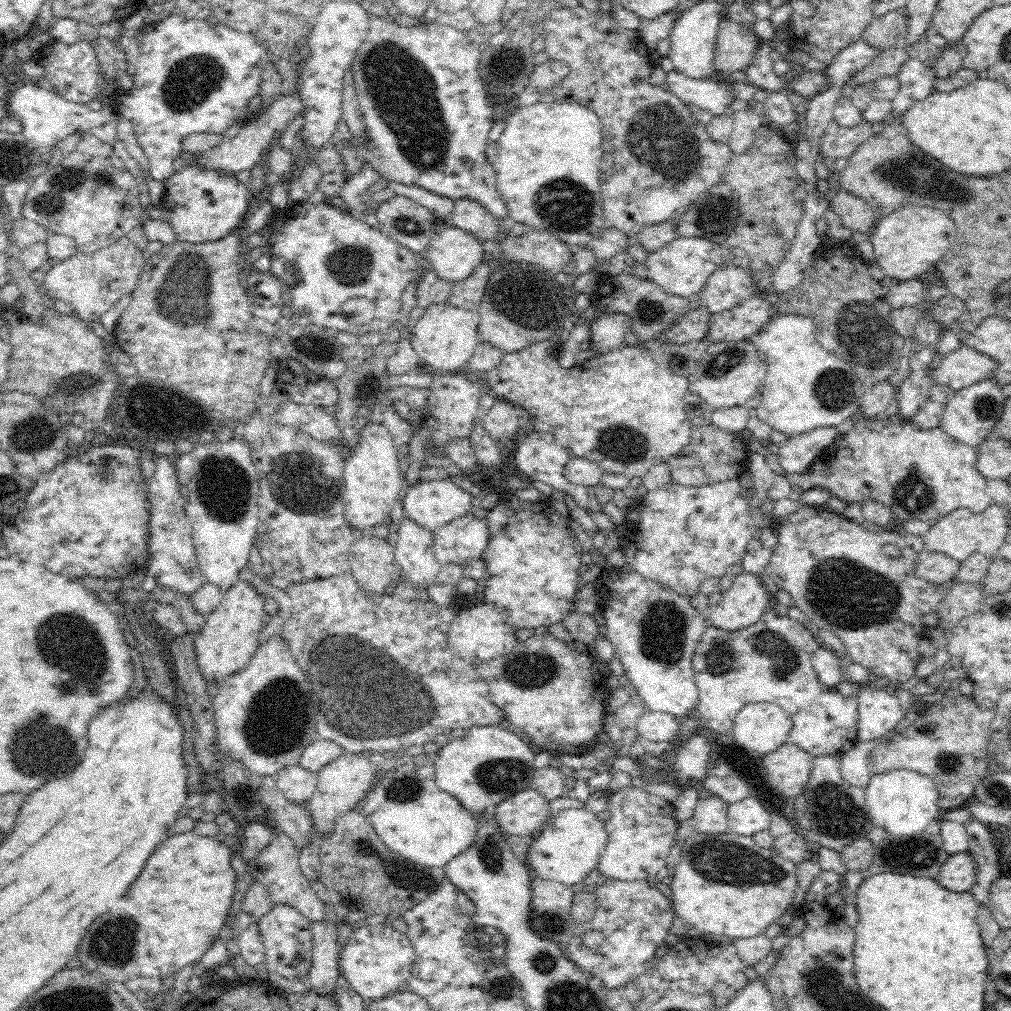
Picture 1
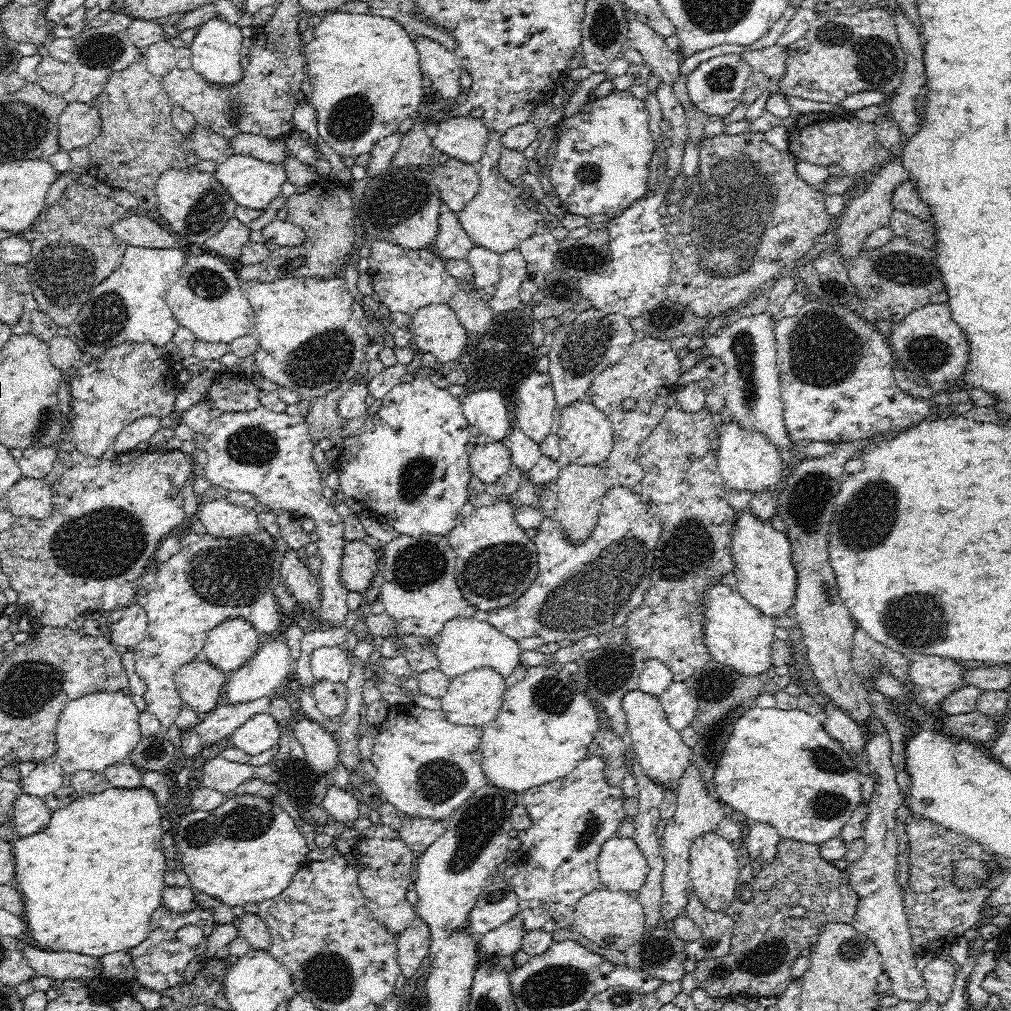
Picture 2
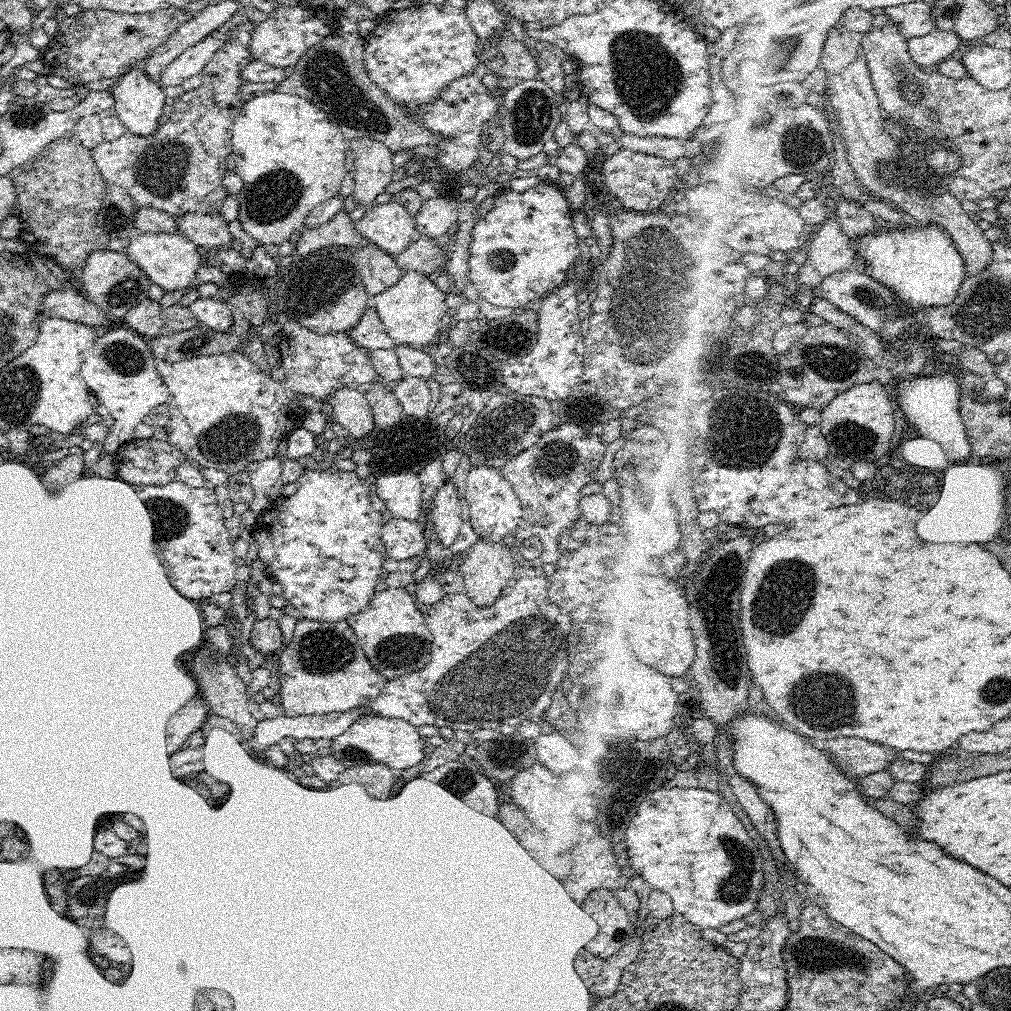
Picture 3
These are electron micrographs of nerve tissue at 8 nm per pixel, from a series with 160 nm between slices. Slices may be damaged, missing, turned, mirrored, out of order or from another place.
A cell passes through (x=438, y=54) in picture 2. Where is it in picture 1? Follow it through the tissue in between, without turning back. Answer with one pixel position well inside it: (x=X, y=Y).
(x=468, y=216)

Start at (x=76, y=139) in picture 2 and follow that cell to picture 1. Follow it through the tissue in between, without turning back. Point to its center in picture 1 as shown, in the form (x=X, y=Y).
(x=856, y=217)

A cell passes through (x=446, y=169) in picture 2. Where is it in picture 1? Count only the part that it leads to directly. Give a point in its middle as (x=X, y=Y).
(x=467, y=294)

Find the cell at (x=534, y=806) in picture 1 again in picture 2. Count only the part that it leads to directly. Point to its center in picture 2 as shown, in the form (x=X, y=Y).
(x=475, y=700)

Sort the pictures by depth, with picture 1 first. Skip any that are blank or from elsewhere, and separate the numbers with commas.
1, 3, 2

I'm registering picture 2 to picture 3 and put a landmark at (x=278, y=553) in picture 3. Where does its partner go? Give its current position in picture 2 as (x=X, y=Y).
(x=372, y=478)

